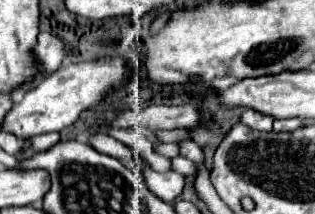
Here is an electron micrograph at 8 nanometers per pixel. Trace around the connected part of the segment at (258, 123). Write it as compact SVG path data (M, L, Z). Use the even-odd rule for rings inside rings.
M246 110L246 112L242 114L240 122L246 124L248 128L252 128L252 130L258 130L258 132L270 132L270 130L272 130L274 118L266 116L266 114L260 114L260 112L256 112L256 110Z

